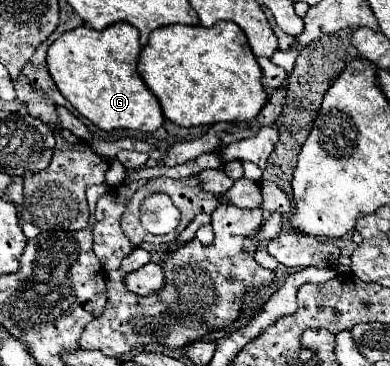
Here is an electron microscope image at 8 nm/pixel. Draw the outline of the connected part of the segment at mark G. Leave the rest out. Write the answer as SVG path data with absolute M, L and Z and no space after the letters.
M114 23L104 31L82 25L58 37L48 49L46 61L48 71L66 101L74 105L78 113L90 119L96 127L104 131L156 131L164 123L162 107L136 71L140 53L140 33L128 23Z

